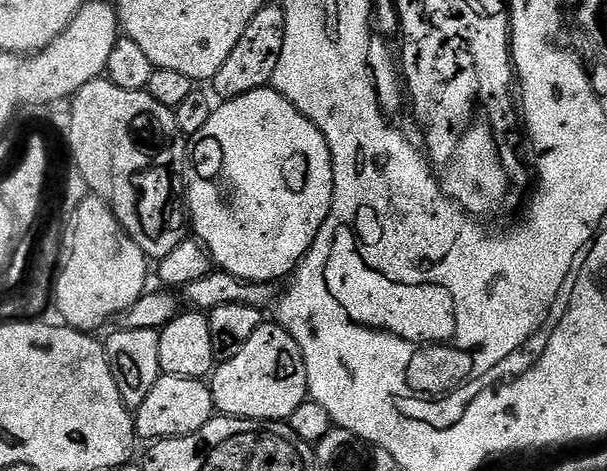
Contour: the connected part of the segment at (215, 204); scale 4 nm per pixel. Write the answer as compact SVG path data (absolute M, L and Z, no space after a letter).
M267 86L260 90L252 90L252 94L244 94L235 100L219 103L215 107L212 118L208 118L208 122L204 125L204 130L200 130L200 134L192 137L188 160L192 165L184 180L184 200L188 205L188 224L198 243L210 253L211 261L221 271L247 282L269 285L270 280L284 279L283 281L285 281L306 257L306 252L312 246L316 234L320 234L320 226L324 226L332 206L334 197L332 154L328 150L328 142L324 138L324 134L320 134L320 130L307 116L300 114L300 110L296 110L296 106L292 106L292 102L288 102L288 98L280 95L273 86Z

